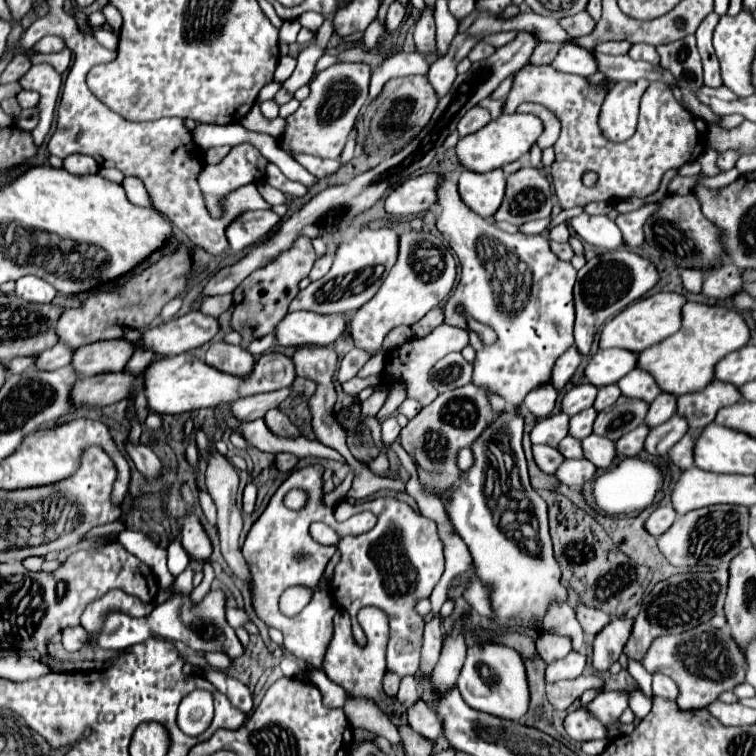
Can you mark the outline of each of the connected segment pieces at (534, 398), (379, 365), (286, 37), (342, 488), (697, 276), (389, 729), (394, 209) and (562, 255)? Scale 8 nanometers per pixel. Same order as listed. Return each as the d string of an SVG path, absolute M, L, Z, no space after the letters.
M545 383L545 385L539 385L537 389L533 389L525 397L525 407L537 417L547 417L555 407L555 399L557 399L557 391L553 389L551 383Z
M383 349L382 352L374 357L371 357L369 361L360 369L357 376L361 378L369 377L370 375L379 374L385 364L385 356L388 351Z
M295 19L295 21L285 21L285 23L283 23L283 27L281 27L279 37L291 45L291 43L297 39L299 29L301 29L301 23L299 23L297 19Z
M351 469L351 471L349 471L349 475L345 477L345 481L343 481L339 487L335 487L331 493L327 493L327 495L325 495L325 501L327 501L329 505L337 505L341 499L345 499L345 493L347 493L347 489L351 487L353 479L355 479L355 471Z
M681 269L681 279L683 279L683 285L689 293L701 293L701 285L703 285L703 273L701 271L685 271Z
M349 697L343 711L353 727L365 727L367 731L373 731L375 735L383 735L389 739L391 745L401 743L401 735L397 727L387 719L387 715L373 701Z
M425 173L421 177L413 177L393 189L385 197L385 211L393 217L411 217L427 211L437 203L437 175Z
M551 243L551 247L553 247L553 253L559 257L559 259L563 259L563 261L571 261L573 259L573 247L569 245L569 243Z

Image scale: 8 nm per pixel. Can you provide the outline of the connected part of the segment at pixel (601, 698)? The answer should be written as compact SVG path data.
M603 691L601 695L597 695L587 709L593 711L597 715L597 719L601 719L603 725L613 723L619 719L619 715L629 707L629 691Z

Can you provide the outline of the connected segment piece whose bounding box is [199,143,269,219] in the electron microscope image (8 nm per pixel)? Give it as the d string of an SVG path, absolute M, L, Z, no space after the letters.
M235 145L231 147L229 155L217 163L217 165L205 165L205 171L201 171L201 179L199 179L199 185L201 185L201 191L203 191L203 197L205 197L205 205L209 209L209 213L219 219L223 215L223 201L229 193L233 193L235 189L243 187L243 185L249 185L249 183L257 183L261 179L265 179L265 167L267 167L267 159L253 147L253 145Z

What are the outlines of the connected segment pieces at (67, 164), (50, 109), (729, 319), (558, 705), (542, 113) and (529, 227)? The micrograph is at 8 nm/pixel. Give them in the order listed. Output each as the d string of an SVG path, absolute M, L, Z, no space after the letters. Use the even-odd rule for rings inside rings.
M69 155L69 159L63 161L63 169L67 169L71 175L91 175L99 171L99 165L93 157L87 155Z
M49 64L33 65L21 77L19 83L21 83L23 89L33 89L33 91L41 93L41 99L39 99L39 105L37 105L41 119L39 119L39 125L35 127L35 133L33 133L35 145L39 147L45 141L49 129L51 129L55 103L57 103L59 87L61 87L61 75Z
M689 301L681 309L681 319L681 329L675 335L637 355L637 367L649 371L661 391L677 397L689 391L699 391L701 387L705 387L705 383L711 383L713 367L717 365L717 361L721 361L727 353L741 349L749 341L749 327L733 309L709 307Z
M587 671L571 681L559 681L559 683L545 683L545 693L549 703L555 709L567 709L573 701L577 701L587 689L603 691L605 679L601 675L595 675L593 671Z
M523 103L523 105L517 107L517 111L519 111L519 113L533 113L535 117L539 117L539 119L543 121L543 133L541 133L541 137L537 139L537 145L539 145L541 149L551 147L551 145L557 141L557 135L559 135L559 131L561 131L561 127L559 127L559 123L557 123L557 117L555 117L553 113L549 113L549 109L541 107L541 105L537 105L537 103Z
M547 217L547 219L537 219L537 221L531 221L531 223L525 223L525 225L521 227L521 231L523 231L523 233L543 233L549 223L551 223L551 217Z

